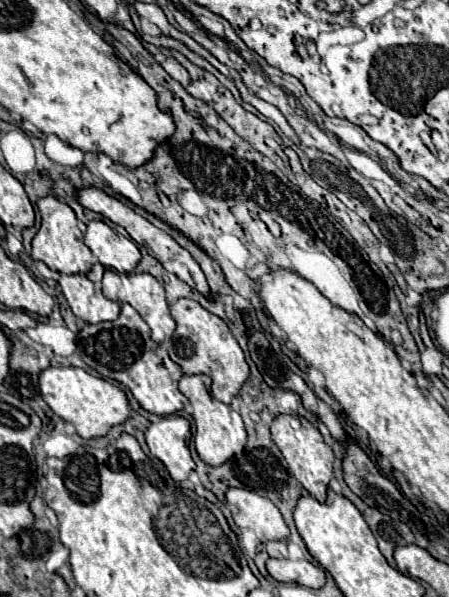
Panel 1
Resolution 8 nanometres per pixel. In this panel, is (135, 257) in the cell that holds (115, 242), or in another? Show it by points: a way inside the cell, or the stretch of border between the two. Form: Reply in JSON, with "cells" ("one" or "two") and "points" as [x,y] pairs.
{"cells":"one","points":[[124,253]]}

